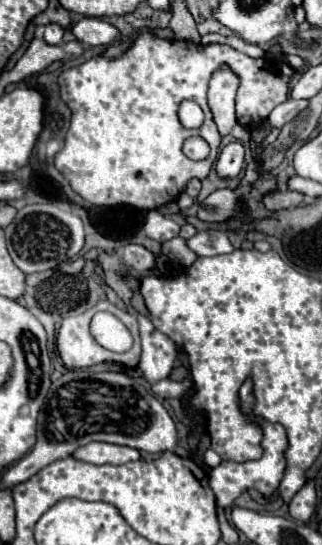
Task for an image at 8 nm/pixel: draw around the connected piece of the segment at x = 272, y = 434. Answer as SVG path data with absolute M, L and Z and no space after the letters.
M261 421L261 425L263 425L263 433L265 433L263 435L263 449L265 449L265 453L263 453L263 457L259 461L247 461L247 463L223 461L219 467L211 469L209 483L211 483L211 489L215 493L215 499L217 499L219 507L231 507L231 503L241 493L245 493L247 489L257 489L257 491L261 491L267 497L277 491L279 481L283 479L283 469L285 469L283 449L287 449L287 437L285 437L281 425L267 423L267 421Z

